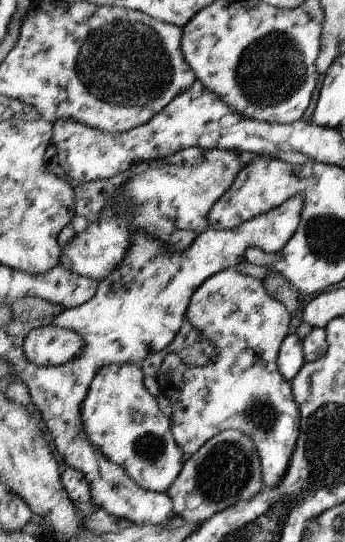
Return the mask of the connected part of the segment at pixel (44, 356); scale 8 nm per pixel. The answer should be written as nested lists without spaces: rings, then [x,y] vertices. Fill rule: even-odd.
[[[40,324],[25,340],[27,358],[37,366],[74,362],[85,347],[85,340],[76,330],[45,324]]]

